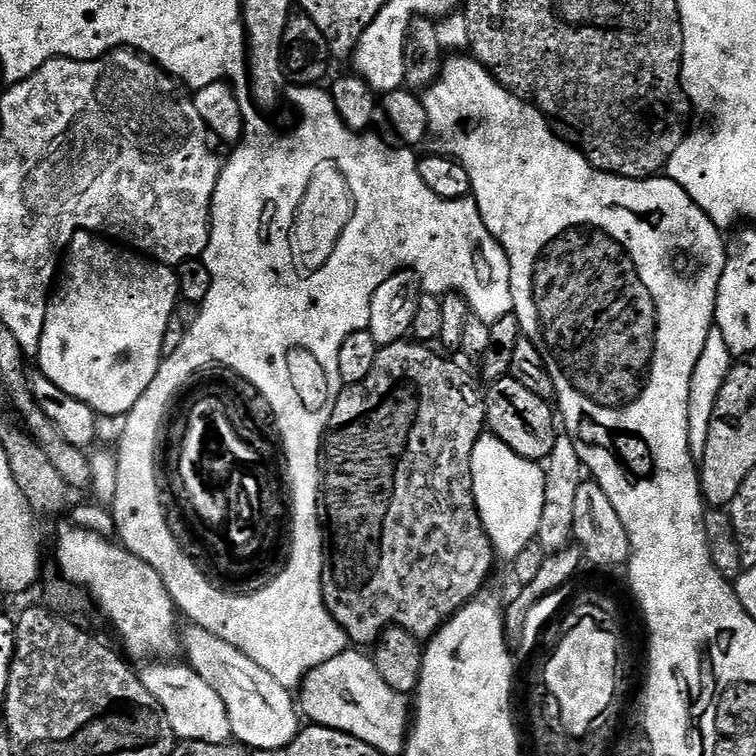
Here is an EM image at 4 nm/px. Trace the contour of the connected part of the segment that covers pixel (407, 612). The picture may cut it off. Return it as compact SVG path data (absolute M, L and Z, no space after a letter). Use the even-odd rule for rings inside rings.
M405 338L394 342L390 346L381 348L378 358L374 358L374 366L370 369L370 374L366 374L366 378L362 378L362 382L350 384L340 389L340 397L336 400L334 410L330 414L330 422L327 430L324 431L322 441L322 491L320 494L320 506L322 509L322 527L324 530L324 573L322 574L322 590L324 591L324 601L330 610L330 614L334 618L334 622L338 622L338 626L342 626L342 630L346 633L349 641L356 646L364 646L360 644L375 645L380 639L385 628L398 627L410 630L410 634L414 634L421 642L427 641L440 631L440 627L451 620L452 615L475 600L477 596L485 591L484 583L488 580L488 575L492 572L492 563L497 563L498 557L495 548L492 546L492 540L486 534L484 523L480 517L480 511L476 505L474 498L474 478L472 477L472 459L474 458L474 446L480 441L481 436L486 432L486 396L483 391L476 389L476 384L455 364L447 355L442 357L432 354L427 350L423 342L417 342L411 338Z

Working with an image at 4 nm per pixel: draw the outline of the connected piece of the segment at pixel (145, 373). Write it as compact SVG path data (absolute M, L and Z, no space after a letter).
M76 232L74 238L68 244L67 252L62 257L58 283L55 285L48 302L46 322L42 330L42 342L40 343L40 355L38 357L39 371L46 378L50 378L50 382L54 382L54 386L58 386L62 390L66 390L66 394L86 402L86 406L93 408L99 415L128 413L134 406L134 402L138 402L138 398L142 398L146 386L150 386L150 382L154 382L154 374L160 369L161 359L165 355L164 335L168 329L170 318L175 313L179 294L176 273L169 265L160 264L157 260L153 260L135 250L129 250L127 247L121 246L119 243L95 232Z

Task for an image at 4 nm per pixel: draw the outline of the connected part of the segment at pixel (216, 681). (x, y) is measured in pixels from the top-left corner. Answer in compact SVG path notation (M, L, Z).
M195 626L183 629L182 648L185 653L188 651L186 660L190 667L199 674L202 682L207 682L211 686L214 694L218 694L218 698L222 698L222 706L226 706L226 714L230 714L232 735L245 749L257 748L263 753L266 750L285 748L302 731L302 723L300 724L302 716L298 711L298 704L293 693L282 687L274 678L270 678L270 674L266 674L266 670L262 670L258 662L246 658L242 650L230 646L230 642Z

